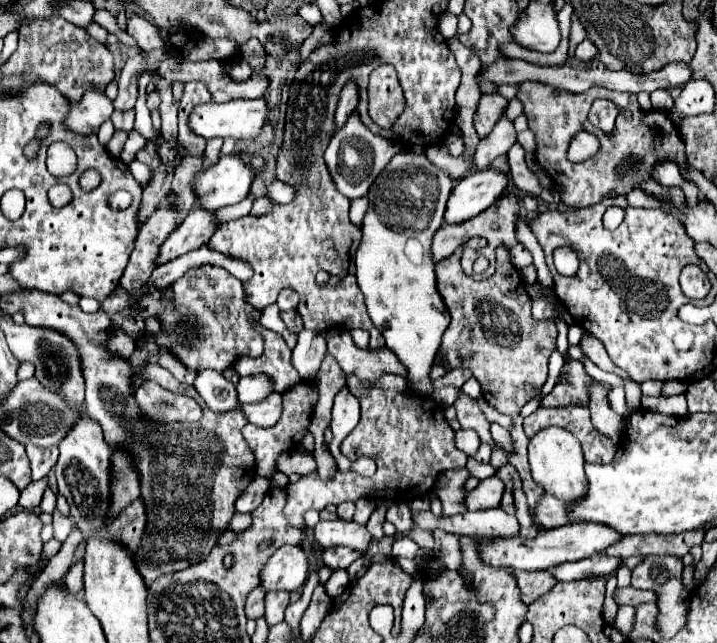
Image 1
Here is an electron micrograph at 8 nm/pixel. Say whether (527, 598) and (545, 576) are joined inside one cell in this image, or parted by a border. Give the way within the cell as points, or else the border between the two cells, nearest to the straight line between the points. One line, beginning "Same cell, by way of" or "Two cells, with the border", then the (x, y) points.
Same cell, by way of (535, 587)

